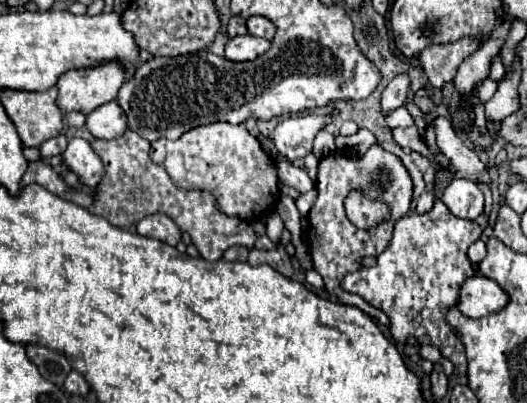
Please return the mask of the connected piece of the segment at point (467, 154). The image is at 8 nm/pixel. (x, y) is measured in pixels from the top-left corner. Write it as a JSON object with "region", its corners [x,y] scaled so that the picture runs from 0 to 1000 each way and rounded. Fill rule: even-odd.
{"region":[[[825,288],[822,293],[825,318],[825,347],[833,372],[860,402],[867,417],[867,442],[890,442],[890,447],[917,447],[928,457],[928,432],[917,412],[917,402],[901,387],[894,367],[882,362],[882,352],[863,333],[856,298],[848,288]]]}

